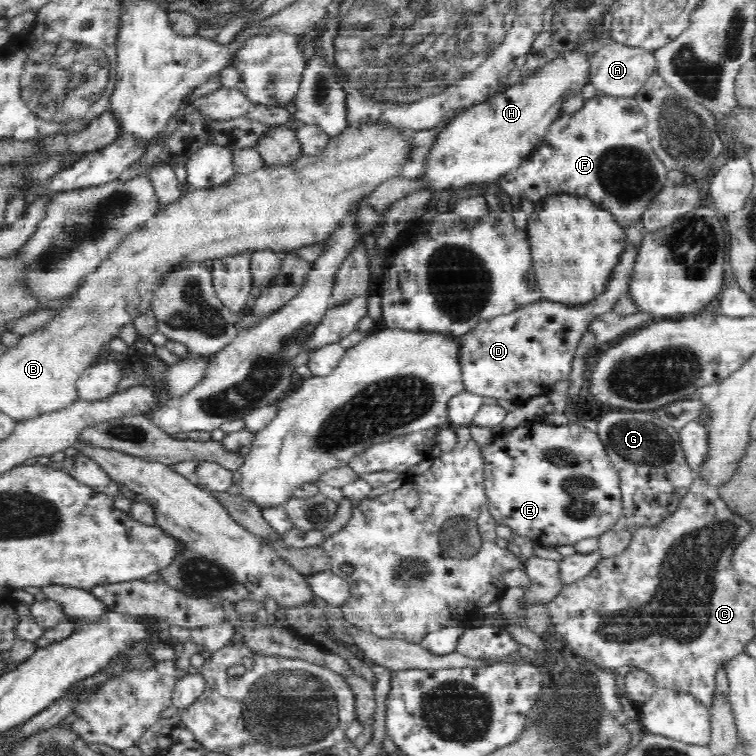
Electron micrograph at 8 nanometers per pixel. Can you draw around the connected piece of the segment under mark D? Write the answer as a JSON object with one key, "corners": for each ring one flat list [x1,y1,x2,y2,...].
{"corners":[[628,244,606,290,584,305,569,307,540,299,512,313,480,321,472,332,458,339,464,390,514,403,545,399,558,380,569,378,574,352,582,336,588,332,590,322,596,316,612,311,620,295,627,292,637,256,634,247]]}

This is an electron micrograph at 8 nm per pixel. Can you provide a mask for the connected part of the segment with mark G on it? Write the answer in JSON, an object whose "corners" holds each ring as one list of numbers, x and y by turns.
{"corners":[[606,410,604,416,598,420,598,437,606,448,606,453,621,478,620,491,622,503,625,504,625,513,616,525,608,532,604,532,599,537,599,556,602,561,606,561,612,556,618,556,625,552,633,540,633,534,638,528,656,527,662,521,678,510,678,506,690,493,696,472,692,471,689,462,686,460,685,452,682,449,680,434,672,426,661,422,656,414,651,411,631,411,631,410]]}

